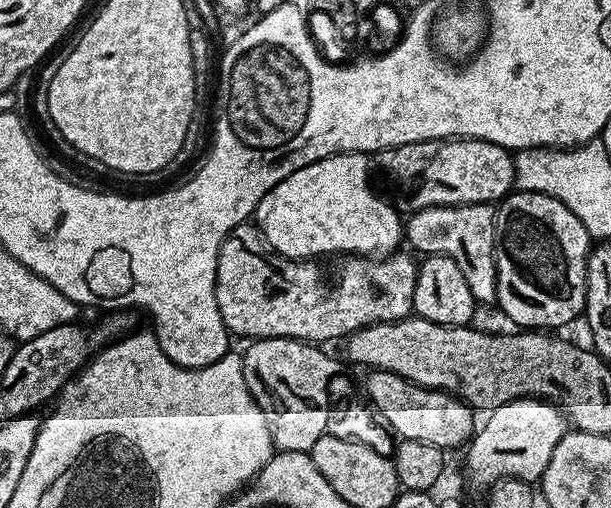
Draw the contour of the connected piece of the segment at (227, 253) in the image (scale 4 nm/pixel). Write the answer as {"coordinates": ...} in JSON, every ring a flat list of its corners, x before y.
{"coordinates":[[245,224,235,226,226,236,226,240,222,244,222,248,218,252,218,268,216,269,216,299,218,300,218,312,222,312,222,320,226,324,229,335,236,334,243,340,255,340,258,338,297,338,300,342,311,342,313,344,328,344,331,338,347,339,349,334,355,330,361,330,367,326,373,326,379,322,396,322,399,318,409,317,413,313,412,301,414,300,414,284,416,283,416,272,418,269,417,259,412,259,411,253,400,254,401,252,393,252,383,256,364,257,358,254,346,254,336,256,328,260,297,260,294,258,283,258,281,254,275,252,267,252,269,244,264,238,264,233,260,231,260,227,255,224]]}

